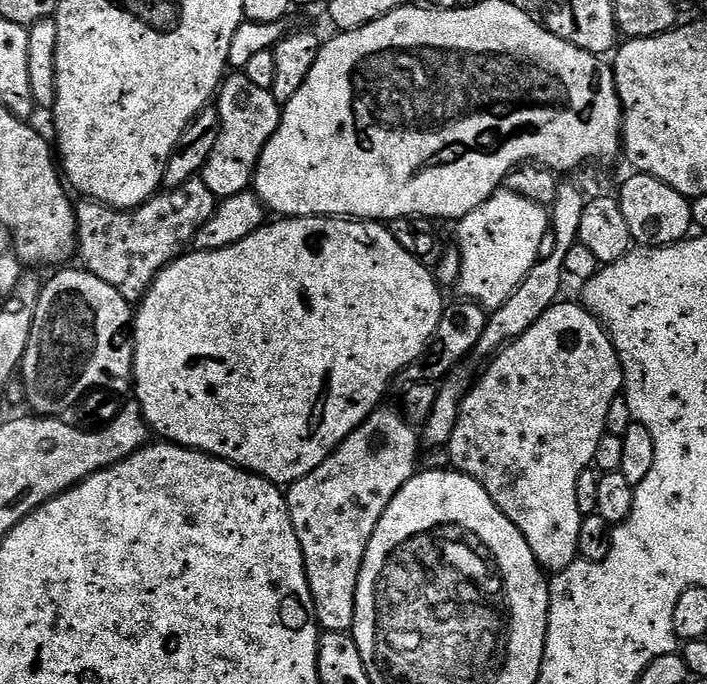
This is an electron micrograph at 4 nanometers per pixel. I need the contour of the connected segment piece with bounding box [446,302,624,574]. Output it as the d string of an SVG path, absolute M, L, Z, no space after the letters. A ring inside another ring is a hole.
M564 303L553 304L550 310L546 310L546 314L542 314L542 318L538 318L538 322L534 322L534 326L530 326L530 330L526 330L526 334L509 342L505 348L501 348L495 356L487 361L488 369L485 370L484 377L477 384L475 381L464 396L458 414L458 422L454 426L454 434L448 439L446 445L448 456L452 459L451 467L457 472L474 478L474 482L478 482L482 486L482 490L486 490L486 494L490 494L494 506L498 506L498 510L502 510L502 514L506 514L506 518L510 518L510 522L514 522L514 526L518 526L522 538L526 538L530 550L534 550L534 558L548 574L566 570L580 555L578 530L582 517L578 510L578 478L587 468L593 467L598 442L608 430L606 414L610 414L610 402L614 402L614 398L621 395L624 386L624 371L620 365L616 348L612 345L612 339L608 337L608 331L600 325L599 320L584 307L583 303Z

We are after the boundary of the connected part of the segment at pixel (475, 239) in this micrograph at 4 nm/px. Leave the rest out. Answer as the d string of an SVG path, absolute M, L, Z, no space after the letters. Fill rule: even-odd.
M501 190L482 202L478 210L470 210L470 214L460 219L457 228L460 228L456 236L460 239L458 251L461 258L459 295L491 310L502 306L502 302L506 302L506 298L518 290L526 274L530 274L536 265L542 234L550 231L550 216L545 205Z

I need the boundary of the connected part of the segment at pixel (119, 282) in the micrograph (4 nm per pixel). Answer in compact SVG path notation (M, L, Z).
M193 178L177 188L164 188L136 208L115 208L97 200L77 199L74 207L79 263L85 272L94 274L94 278L102 278L106 286L114 286L114 290L118 290L122 298L129 302L139 302L148 293L148 287L152 285L156 275L167 264L185 255L184 244L193 243L196 229L201 228L205 220L216 212L217 203L218 197L208 189L203 178Z

